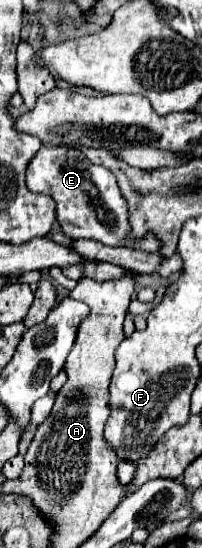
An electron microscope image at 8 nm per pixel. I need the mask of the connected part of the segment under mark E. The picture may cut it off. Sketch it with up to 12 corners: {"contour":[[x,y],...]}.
{"contour":[[43,146],[25,184],[51,196],[69,238],[117,246],[129,232],[113,172]]}

